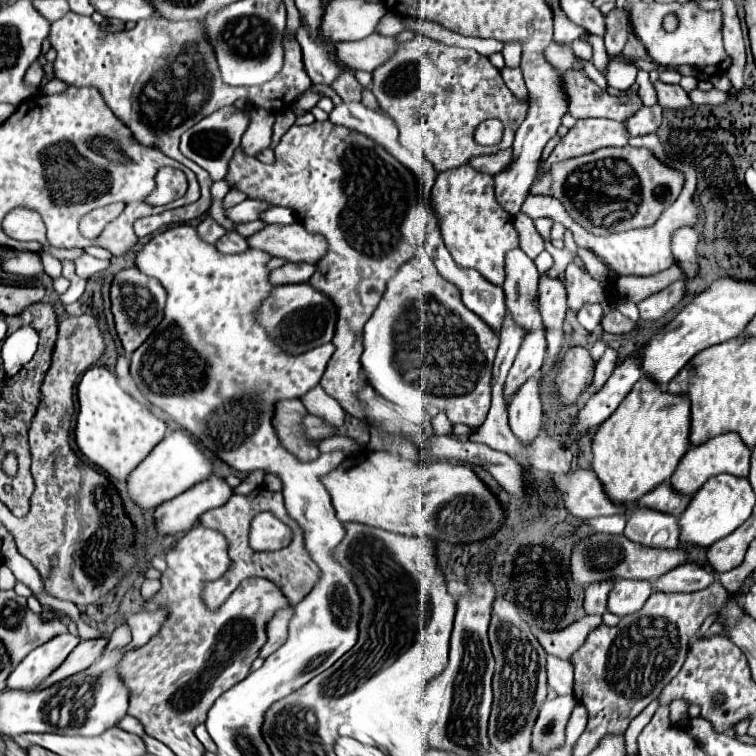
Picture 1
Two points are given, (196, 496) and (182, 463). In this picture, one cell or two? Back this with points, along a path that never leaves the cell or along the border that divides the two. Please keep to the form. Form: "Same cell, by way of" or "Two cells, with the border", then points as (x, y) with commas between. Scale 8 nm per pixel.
Two cells, with the border (154, 510), (154, 508), (169, 501), (169, 499), (178, 497), (183, 491), (194, 487), (201, 481), (206, 481), (214, 472)

